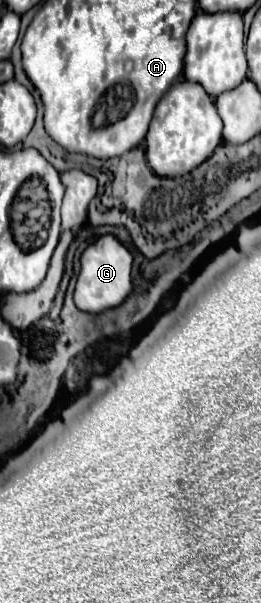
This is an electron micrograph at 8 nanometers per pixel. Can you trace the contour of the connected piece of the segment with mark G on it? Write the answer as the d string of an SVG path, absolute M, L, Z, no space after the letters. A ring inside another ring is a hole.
M110 234L100 236L94 244L90 244L82 252L80 262L82 262L82 270L76 282L76 290L74 290L74 302L78 310L98 314L102 310L116 308L126 300L126 296L132 290L132 276L130 276L132 254L114 236Z

